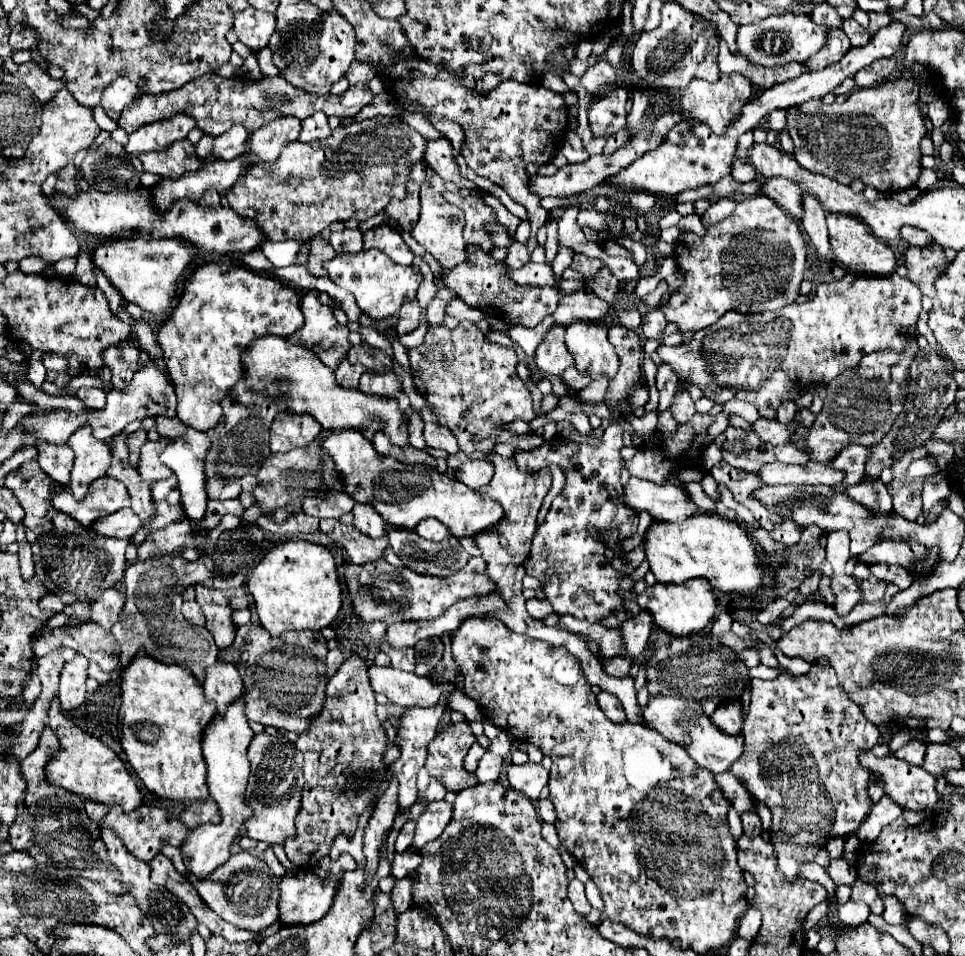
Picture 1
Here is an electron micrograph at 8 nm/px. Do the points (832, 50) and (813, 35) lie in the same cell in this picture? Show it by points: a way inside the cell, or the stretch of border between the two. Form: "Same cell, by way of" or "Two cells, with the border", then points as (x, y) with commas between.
Two cells, with the border (803, 63), (806, 63), (809, 60), (810, 56), (817, 54), (822, 49), (822, 46), (826, 44), (827, 29)

